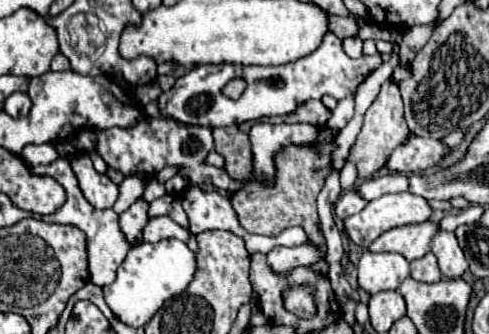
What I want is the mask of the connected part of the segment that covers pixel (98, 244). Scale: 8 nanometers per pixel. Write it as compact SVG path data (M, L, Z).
M59 158L47 166L33 166L31 168L33 174L43 174L43 176L51 176L55 178L67 192L67 200L65 204L55 210L49 216L43 216L43 222L55 222L55 224L69 224L69 226L77 226L79 230L85 232L87 237L87 255L89 264L89 282L93 282L95 286L107 286L116 278L119 264L123 262L125 256L129 252L131 246L127 242L124 234L122 234L119 223L118 214L112 209L96 209L83 198L83 194L79 194L79 186L75 182L75 174L71 174L71 168L67 166L65 158Z

